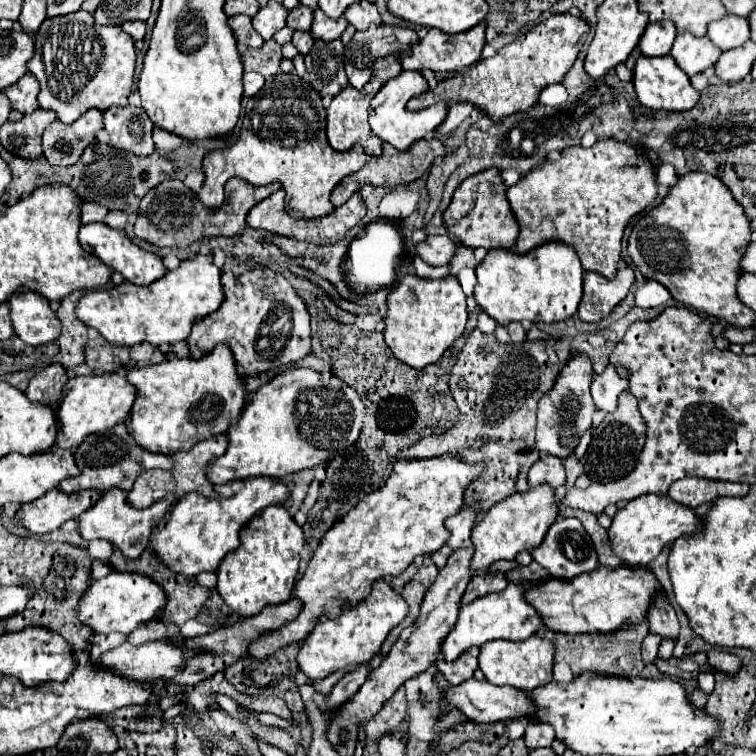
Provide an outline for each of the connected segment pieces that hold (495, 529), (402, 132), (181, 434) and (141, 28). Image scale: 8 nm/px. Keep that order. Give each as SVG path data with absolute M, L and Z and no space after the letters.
M548 486L530 488L528 494L514 494L504 502L494 504L486 514L482 514L472 528L472 546L474 556L470 560L472 574L488 570L490 564L498 560L514 560L518 552L534 550L544 540L546 530L558 516L558 504L554 498L554 490Z
M403 70L396 78L388 80L370 102L370 128L372 128L372 132L382 142L388 142L398 150L408 150L416 140L422 140L428 132L434 132L446 118L448 106L444 106L444 102L442 104L438 102L436 106L430 106L428 110L420 110L420 112L406 110L406 102L410 98L419 96L427 90L428 83L419 71Z
M224 344L200 360L168 356L154 366L130 368L126 380L136 388L128 432L140 448L156 454L188 452L196 442L224 434L246 402L244 380L236 374L232 350Z
M124 22L122 24L122 30L126 32L126 34L130 34L134 40L142 40L144 38L144 34L146 34L146 24L144 22Z

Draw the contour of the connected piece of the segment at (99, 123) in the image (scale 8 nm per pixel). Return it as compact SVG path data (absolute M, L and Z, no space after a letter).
M88 110L72 126L64 126L60 120L52 122L44 132L44 158L52 166L72 166L80 160L86 146L96 140L98 130L104 126L100 110Z

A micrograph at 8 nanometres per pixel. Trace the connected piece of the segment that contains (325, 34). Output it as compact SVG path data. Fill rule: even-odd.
M320 8L314 12L314 22L312 22L312 38L314 40L324 40L324 42L332 42L336 38L340 38L340 34L346 30L348 22L344 22L344 16L340 16L338 20L328 18Z

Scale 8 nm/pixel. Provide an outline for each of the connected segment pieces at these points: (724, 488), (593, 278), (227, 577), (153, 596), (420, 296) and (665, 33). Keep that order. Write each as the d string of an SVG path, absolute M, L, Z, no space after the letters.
M682 478L670 486L668 496L688 508L712 502L718 496L744 496L748 494L746 484L722 482L722 480L700 480L700 478Z
M622 268L608 280L596 272L584 274L584 296L578 306L578 318L584 322L598 322L606 318L614 306L626 298L630 286L634 284L632 268Z
M268 506L240 530L240 546L224 556L216 576L216 590L238 616L256 616L264 606L286 602L298 574L298 552L304 546L302 528L282 506Z
M110 572L102 580L90 582L88 590L78 602L78 618L82 624L92 628L98 634L110 634L110 632L120 632L120 634L130 634L136 630L140 624L150 622L164 610L164 592L156 582L148 582L144 574L124 574L124 572Z
M406 276L398 288L388 294L384 340L398 360L416 370L422 370L428 364L438 362L442 354L454 344L454 340L462 336L466 320L466 296L454 276L444 276L438 280Z
M672 22L648 24L648 30L644 30L644 38L640 38L638 48L648 58L666 56L672 48L674 38L676 38L676 26L672 26Z

